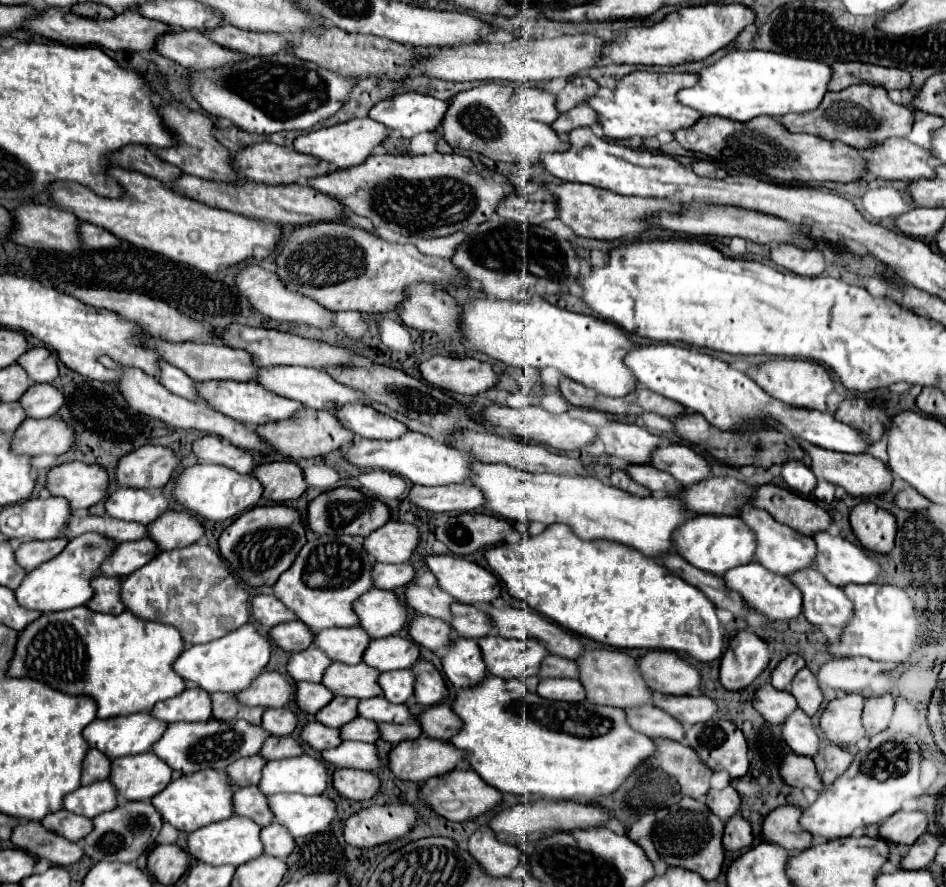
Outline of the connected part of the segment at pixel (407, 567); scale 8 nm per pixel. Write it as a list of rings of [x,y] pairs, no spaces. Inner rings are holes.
[[[376,564],[376,568],[372,570],[376,576],[376,588],[384,588],[384,590],[396,590],[402,586],[408,586],[414,576],[416,570],[412,568],[412,564]]]

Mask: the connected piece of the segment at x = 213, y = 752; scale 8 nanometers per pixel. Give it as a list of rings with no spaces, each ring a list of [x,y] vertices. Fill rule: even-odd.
[[[208,720],[208,722],[174,722],[168,726],[164,736],[154,744],[152,750],[156,750],[156,756],[160,756],[172,770],[178,770],[182,774],[192,774],[204,768],[216,768],[224,770],[228,764],[254,756],[262,750],[266,738],[270,734],[262,726],[254,726],[246,720]]]

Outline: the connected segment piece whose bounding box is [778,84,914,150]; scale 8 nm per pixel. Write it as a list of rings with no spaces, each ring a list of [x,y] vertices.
[[[854,84],[840,92],[828,92],[822,104],[812,112],[786,114],[778,120],[788,132],[808,132],[826,140],[840,140],[856,150],[864,150],[872,144],[882,144],[886,138],[892,136],[908,136],[912,130],[914,112],[902,104],[890,102],[888,92],[880,86]]]

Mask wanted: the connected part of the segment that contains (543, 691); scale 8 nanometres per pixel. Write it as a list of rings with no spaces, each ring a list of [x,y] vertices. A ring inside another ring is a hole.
[[[542,678],[538,684],[538,694],[548,700],[580,702],[586,698],[586,690],[580,680],[570,678]]]

